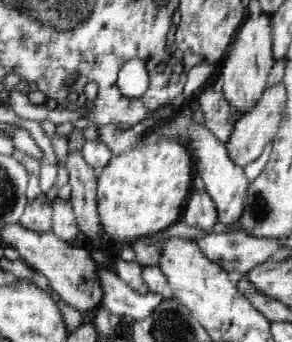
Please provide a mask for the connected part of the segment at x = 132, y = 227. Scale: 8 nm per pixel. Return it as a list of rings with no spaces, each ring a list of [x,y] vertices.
[[[152,137],[139,146],[122,151],[118,156],[112,156],[109,163],[98,172],[98,218],[102,232],[110,238],[112,244],[132,242],[181,221],[186,200],[193,190],[192,180],[195,177],[194,161],[188,147],[182,145],[178,139],[168,137]]]

